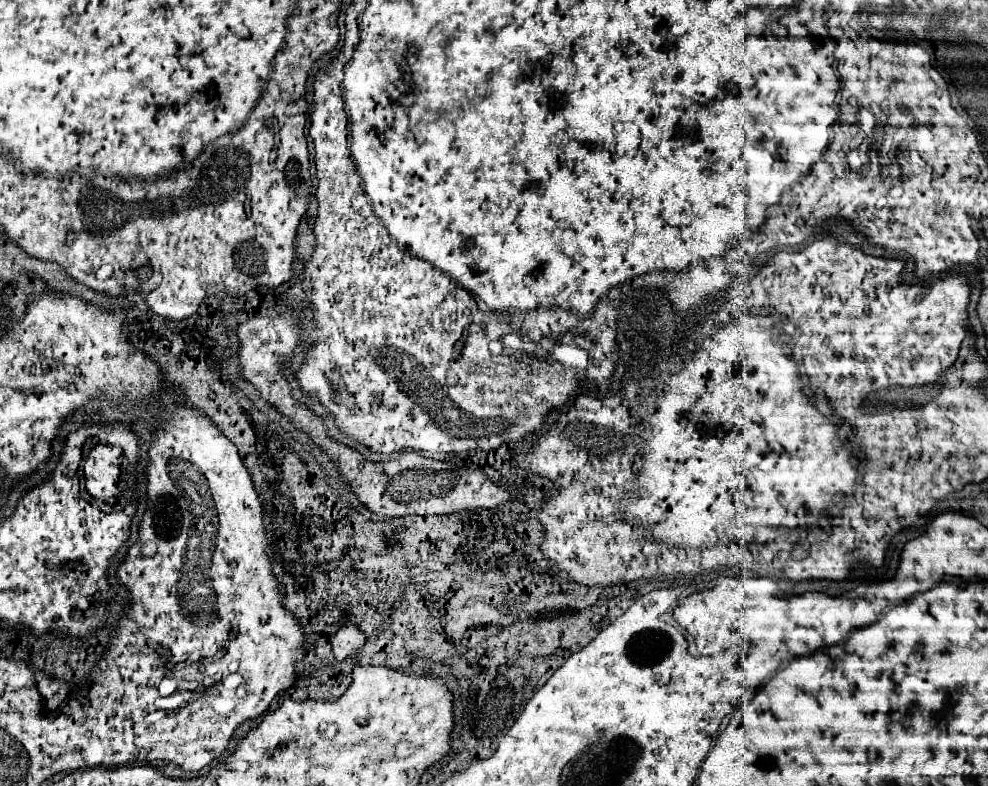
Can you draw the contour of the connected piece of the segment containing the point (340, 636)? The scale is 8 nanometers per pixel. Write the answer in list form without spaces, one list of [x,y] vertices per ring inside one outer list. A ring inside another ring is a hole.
[[[342,626],[334,638],[332,638],[332,648],[334,648],[334,656],[338,662],[354,656],[354,652],[360,648],[362,640],[360,640],[360,630],[356,626]]]

